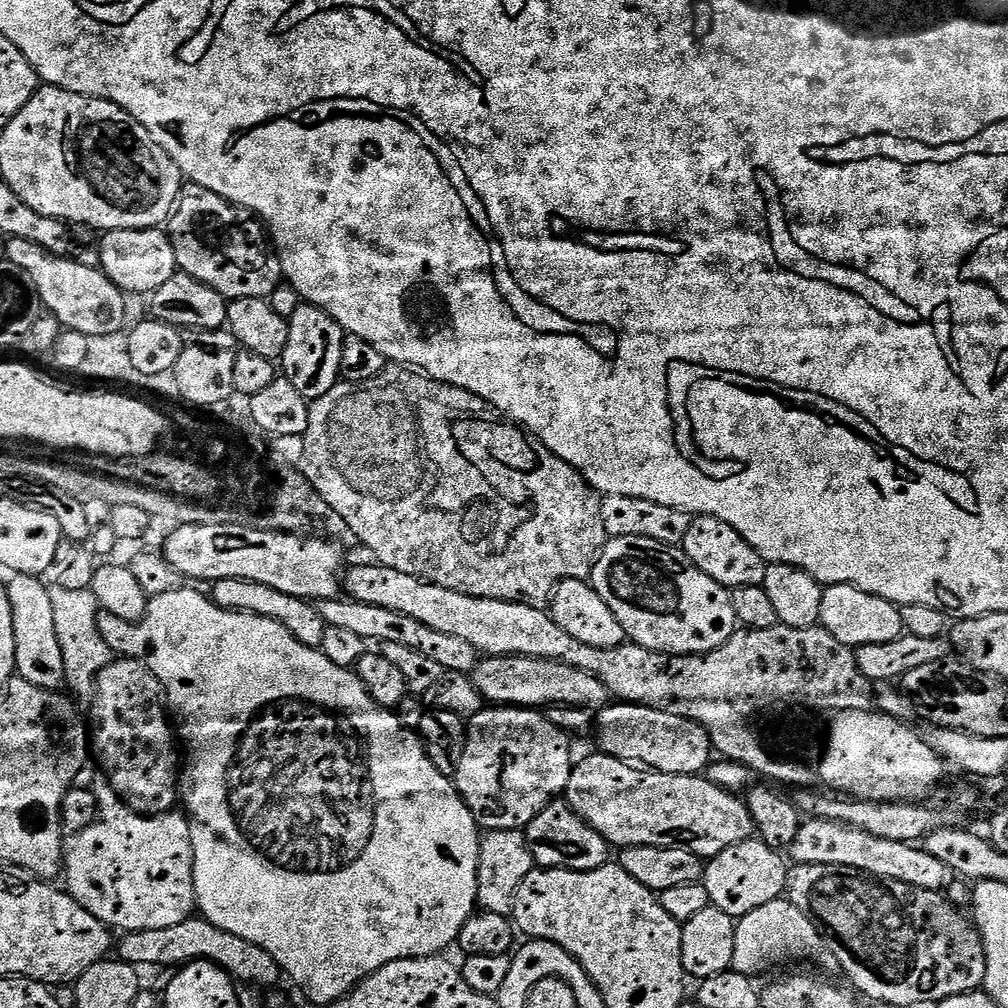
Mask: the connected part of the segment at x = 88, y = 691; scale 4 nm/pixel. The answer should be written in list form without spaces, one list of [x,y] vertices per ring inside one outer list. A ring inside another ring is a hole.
[[[57,586],[49,587],[50,603],[54,605],[54,630],[58,634],[58,646],[62,646],[62,654],[64,655],[64,678],[67,687],[72,687],[78,695],[84,698],[91,697],[96,687],[96,676],[104,667],[111,664],[114,654],[106,646],[106,642],[101,638],[98,630],[98,622],[96,621],[96,613],[98,605],[94,594],[89,589],[82,590],[66,590]]]

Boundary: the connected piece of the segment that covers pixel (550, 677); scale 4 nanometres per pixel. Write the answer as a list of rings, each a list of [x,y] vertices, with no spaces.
[[[484,656],[477,659],[476,667],[472,669],[470,675],[476,689],[492,706],[515,706],[533,710],[544,710],[549,706],[563,706],[599,710],[610,700],[607,686],[598,678],[582,670],[574,670],[574,666],[566,666],[561,660],[544,660],[540,656]]]

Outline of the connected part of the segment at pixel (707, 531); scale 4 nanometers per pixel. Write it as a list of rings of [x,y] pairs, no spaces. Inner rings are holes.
[[[693,518],[682,547],[690,562],[694,562],[702,574],[710,574],[710,578],[714,578],[714,582],[724,588],[731,590],[742,586],[761,586],[764,583],[768,561],[758,554],[758,550],[754,550],[754,546],[750,546],[750,542],[746,542],[746,538],[742,538],[742,534],[738,534],[738,530],[734,530],[734,526],[726,526],[726,522],[718,518]]]

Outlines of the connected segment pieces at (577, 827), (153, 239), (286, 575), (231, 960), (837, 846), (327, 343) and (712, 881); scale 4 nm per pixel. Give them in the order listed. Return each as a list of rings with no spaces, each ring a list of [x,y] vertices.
[[[563,799],[547,804],[527,826],[528,845],[532,859],[541,868],[569,868],[575,872],[598,870],[609,863],[610,845],[598,830],[588,825]]]
[[[127,228],[114,230],[100,236],[100,271],[118,286],[121,292],[140,296],[151,294],[170,282],[178,271],[174,258],[174,246],[170,242],[167,231],[159,228]]]
[[[236,523],[216,526],[182,524],[172,530],[162,547],[162,555],[181,577],[207,582],[222,578],[262,582],[266,586],[274,586],[274,590],[282,590],[282,594],[294,594],[313,602],[335,600],[341,595],[341,549],[327,538],[263,532]]]
[[[189,918],[186,922],[178,922],[178,926],[166,926],[166,930],[142,930],[121,935],[118,940],[118,956],[125,964],[139,966],[141,969],[175,969],[197,960],[207,960],[228,973],[233,981],[241,985],[257,984],[260,988],[272,988],[282,980],[278,962],[274,962],[274,958],[270,958],[262,946],[254,946],[254,942],[246,942],[246,938],[238,938],[238,934],[230,934],[203,918]]]
[[[808,818],[803,821],[790,847],[793,865],[846,866],[865,872],[879,880],[906,882],[906,886],[918,886],[922,890],[941,891],[949,883],[948,867],[923,846],[902,841],[886,841],[862,830],[838,822]]]
[[[301,303],[298,310],[294,310],[291,320],[288,321],[290,338],[286,338],[286,350],[280,355],[283,379],[289,380],[302,398],[314,401],[322,398],[331,389],[335,388],[340,380],[340,363],[342,362],[342,346],[346,335],[344,329],[338,326],[330,314],[313,304]]]
[[[749,838],[747,840],[743,840],[742,842],[738,842],[734,846],[730,846],[726,850],[722,850],[722,854],[711,857],[711,859],[707,861],[706,867],[704,869],[704,875],[702,877],[702,883],[706,886],[706,890],[708,891],[710,898],[712,899],[711,907],[722,910],[726,914],[730,914],[733,918],[739,918],[741,916],[745,916],[746,914],[750,914],[750,910],[758,910],[758,906],[766,906],[766,902],[774,902],[775,900],[781,899],[781,897],[785,895],[788,886],[788,874],[790,868],[786,863],[786,860],[786,865],[784,865],[784,860],[780,856],[782,855],[779,851],[777,851],[777,849],[771,848],[771,846],[765,844],[761,839]]]

